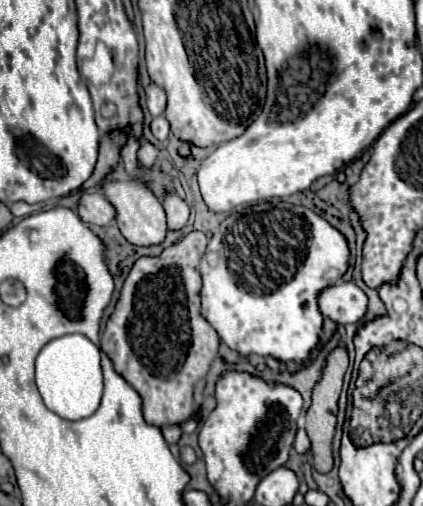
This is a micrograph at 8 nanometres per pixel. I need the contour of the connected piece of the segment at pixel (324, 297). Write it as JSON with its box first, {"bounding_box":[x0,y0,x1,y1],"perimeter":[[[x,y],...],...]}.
{"bounding_box":[318,282,366,324],"perimeter":[[[336,282],[318,294],[318,308],[334,324],[352,324],[366,314],[366,294],[354,282]]]}

